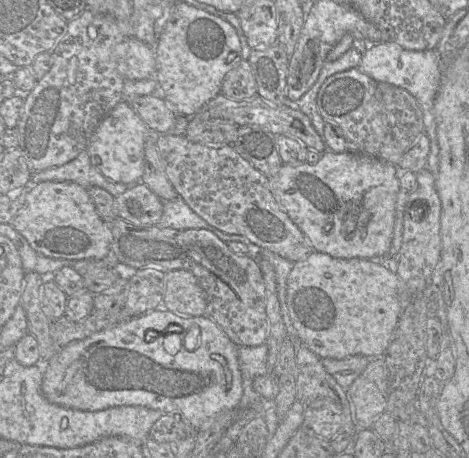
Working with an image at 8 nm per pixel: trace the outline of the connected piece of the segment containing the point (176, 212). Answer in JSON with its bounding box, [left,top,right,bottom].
[156,197,252,245]

